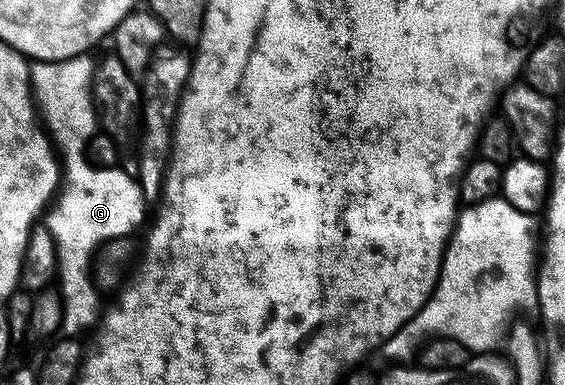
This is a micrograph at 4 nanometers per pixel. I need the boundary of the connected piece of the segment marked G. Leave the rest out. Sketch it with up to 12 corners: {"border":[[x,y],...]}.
{"border":[[34,62],[33,101],[63,172],[43,226],[60,334],[98,320],[91,264],[145,219],[132,174],[99,173],[95,63]]}

